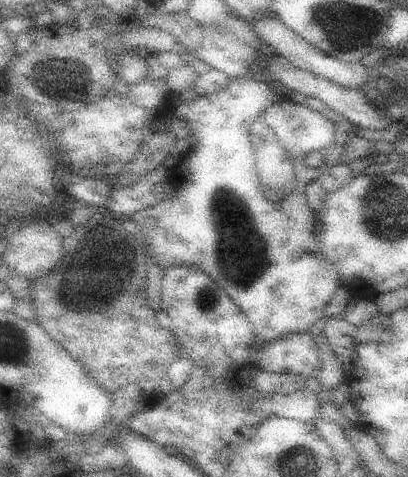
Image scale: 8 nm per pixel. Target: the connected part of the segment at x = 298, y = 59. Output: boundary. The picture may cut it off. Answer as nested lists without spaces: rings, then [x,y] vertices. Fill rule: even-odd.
[[[261,16],[260,18],[255,18],[251,24],[263,43],[272,45],[275,54],[288,59],[293,65],[299,67],[299,69],[313,72],[343,87],[355,88],[359,91],[360,87],[367,81],[367,68],[361,61],[355,63],[344,62],[336,57],[323,53],[317,46],[312,46],[310,43],[307,43],[300,35],[297,35],[292,29],[289,29],[279,16]]]

